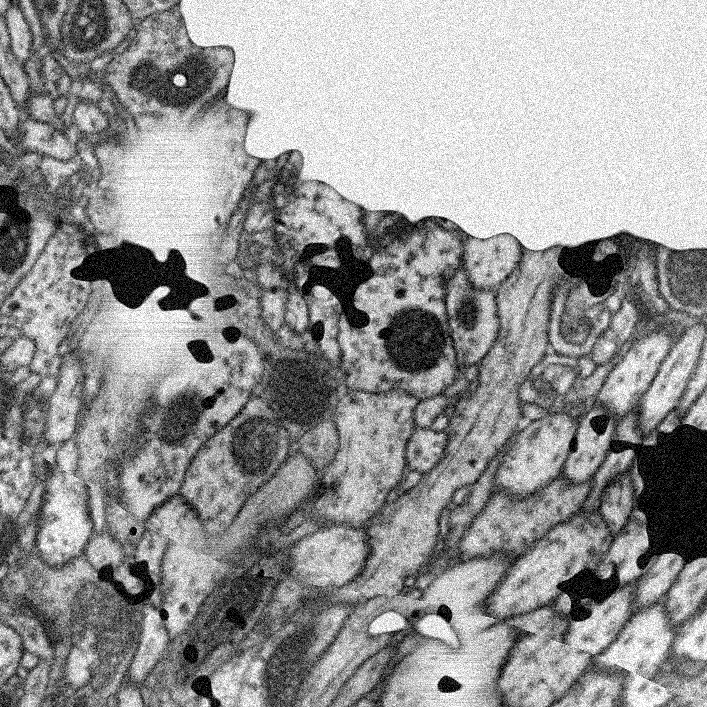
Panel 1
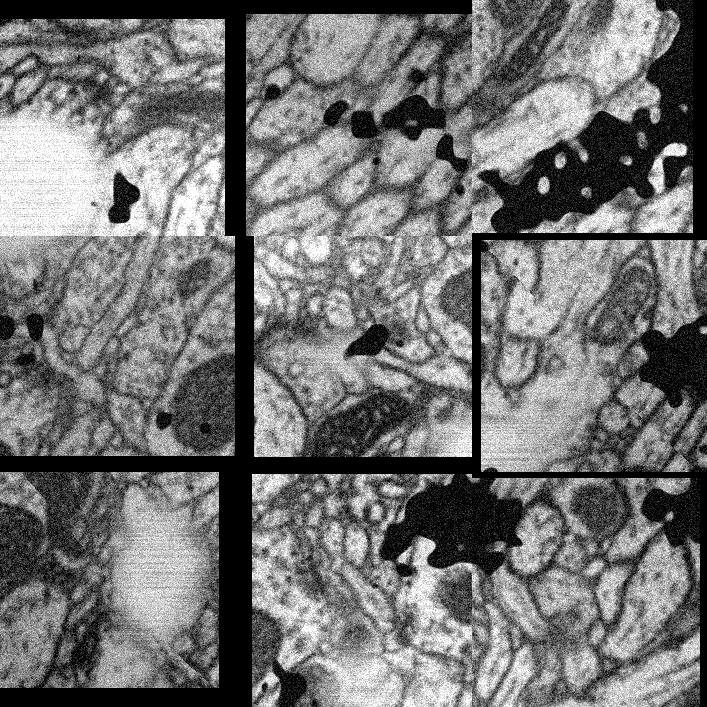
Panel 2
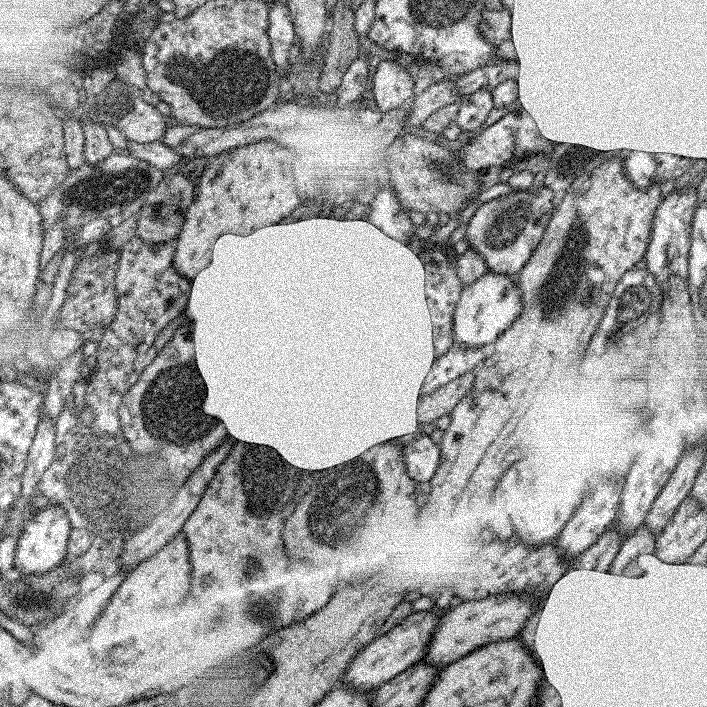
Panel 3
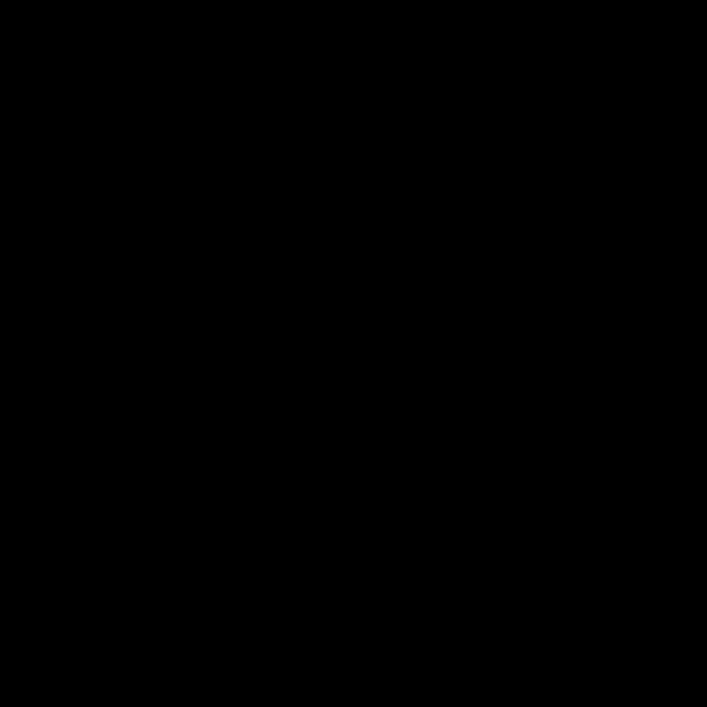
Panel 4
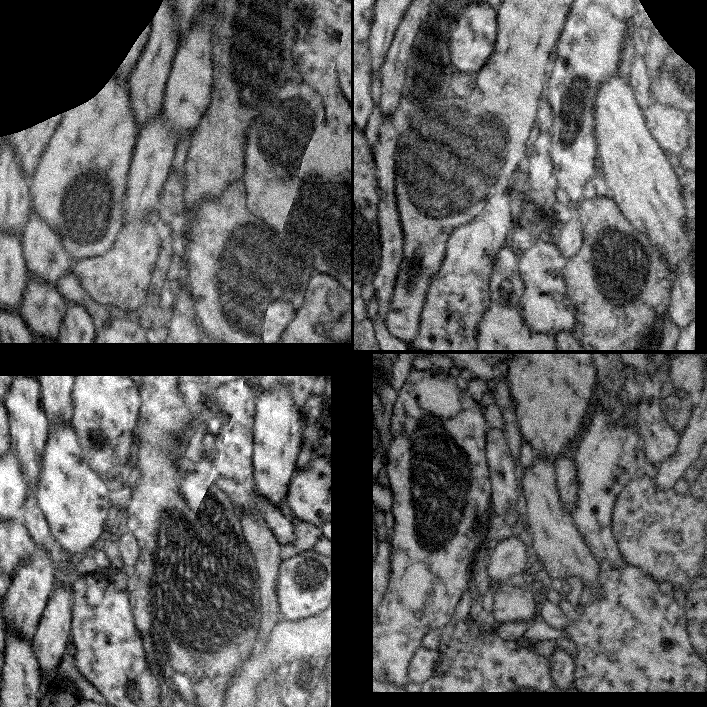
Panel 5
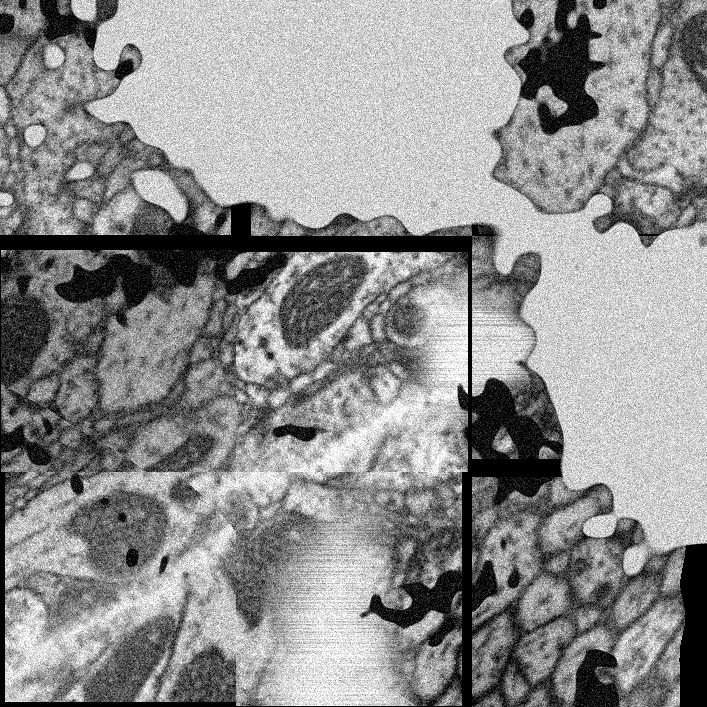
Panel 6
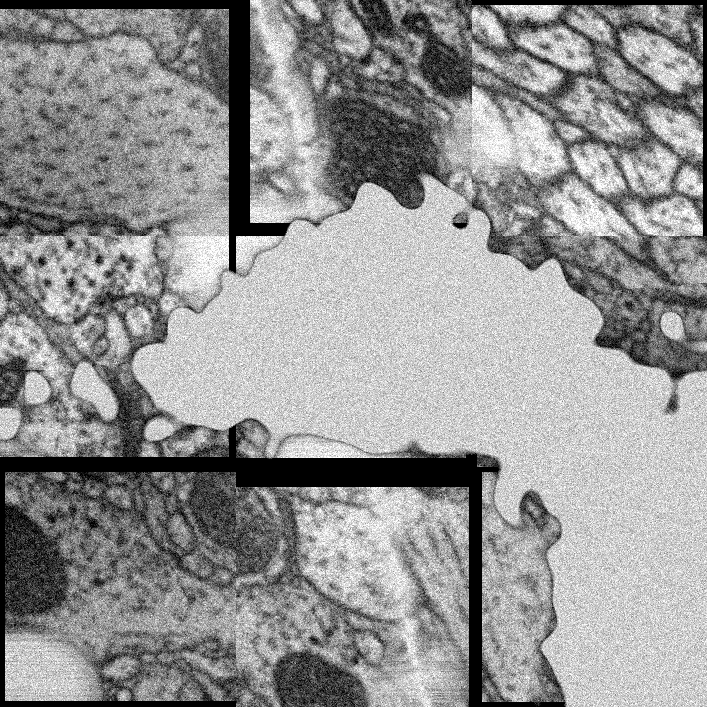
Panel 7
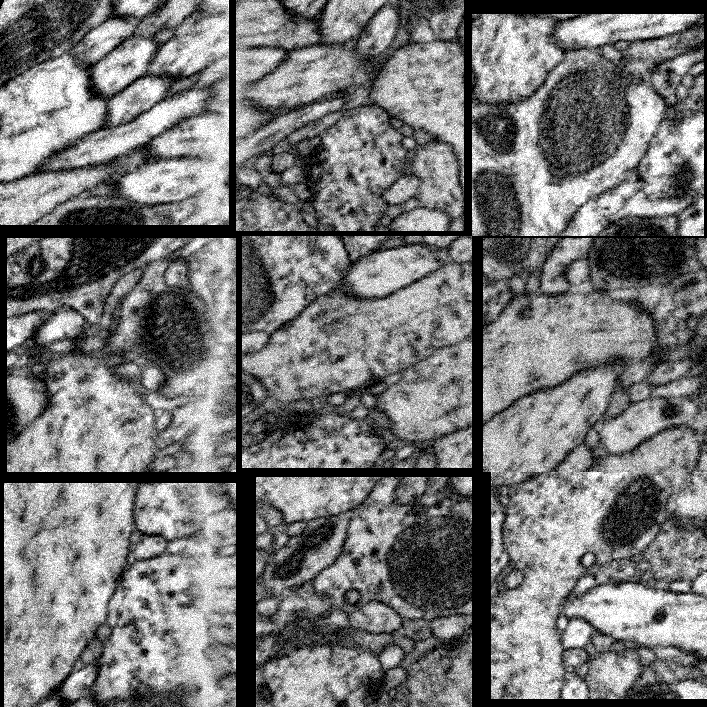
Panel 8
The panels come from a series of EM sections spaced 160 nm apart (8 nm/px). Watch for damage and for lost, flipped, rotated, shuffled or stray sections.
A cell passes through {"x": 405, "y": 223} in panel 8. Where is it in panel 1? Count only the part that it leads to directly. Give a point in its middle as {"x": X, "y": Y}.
{"x": 425, "y": 447}

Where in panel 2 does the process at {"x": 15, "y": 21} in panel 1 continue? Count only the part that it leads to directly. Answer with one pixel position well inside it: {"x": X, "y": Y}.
{"x": 339, "y": 308}

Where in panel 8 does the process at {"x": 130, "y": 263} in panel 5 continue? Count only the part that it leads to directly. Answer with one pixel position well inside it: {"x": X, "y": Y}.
{"x": 526, "y": 166}

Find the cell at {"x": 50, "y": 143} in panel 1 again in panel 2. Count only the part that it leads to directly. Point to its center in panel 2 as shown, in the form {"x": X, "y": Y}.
{"x": 380, "y": 376}

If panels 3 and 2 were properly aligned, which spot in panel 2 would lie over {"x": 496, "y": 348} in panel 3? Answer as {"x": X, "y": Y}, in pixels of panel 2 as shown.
{"x": 531, "y": 363}

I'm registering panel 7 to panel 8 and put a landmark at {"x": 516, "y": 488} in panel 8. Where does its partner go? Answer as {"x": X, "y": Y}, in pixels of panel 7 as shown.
{"x": 312, "y": 583}

